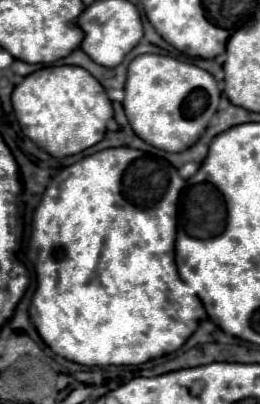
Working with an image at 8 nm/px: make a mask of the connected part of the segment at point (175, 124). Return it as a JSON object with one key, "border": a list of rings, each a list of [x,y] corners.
{"border":[[[140,54],[128,66],[124,112],[132,130],[150,146],[166,152],[190,148],[208,126],[220,102],[214,76],[194,64],[164,54]]]}

